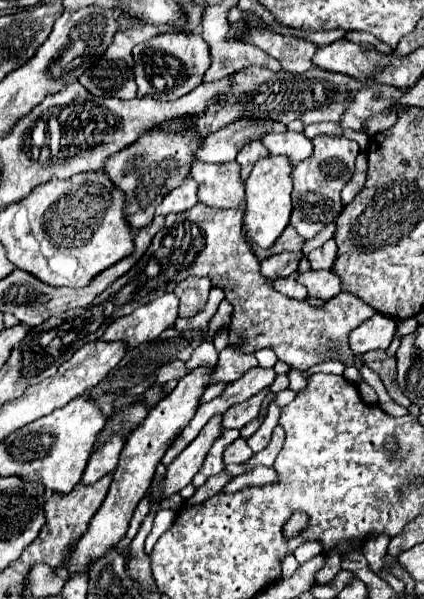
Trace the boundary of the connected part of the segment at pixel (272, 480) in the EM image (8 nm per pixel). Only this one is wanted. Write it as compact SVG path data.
M257 466L253 472L235 476L233 480L229 480L229 484L221 490L223 494L235 494L241 492L243 488L253 488L253 486L265 486L265 484L277 484L279 476L273 468L265 468L265 466Z

